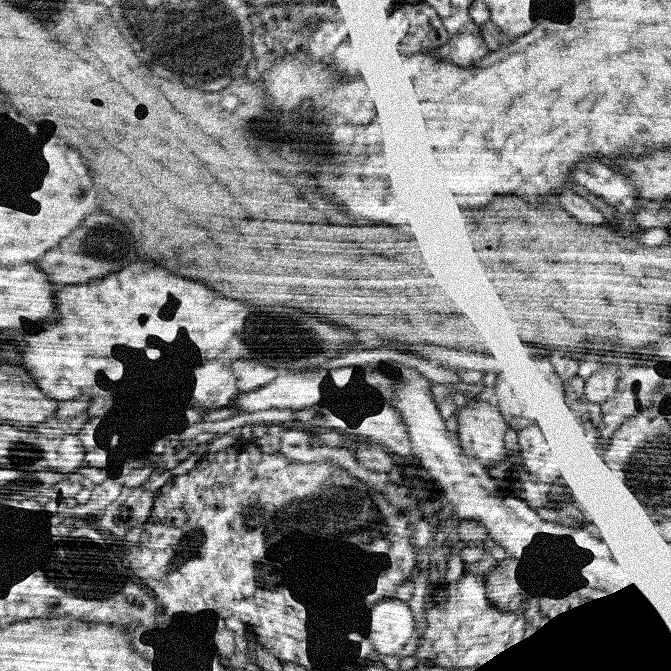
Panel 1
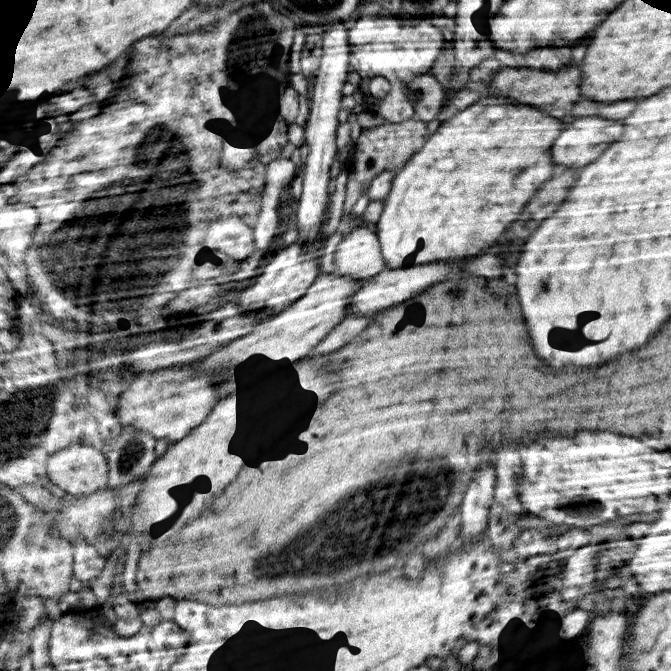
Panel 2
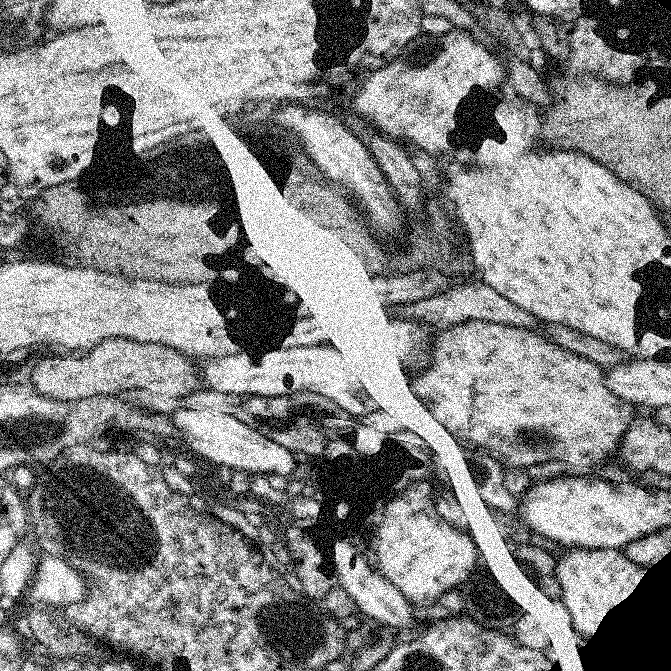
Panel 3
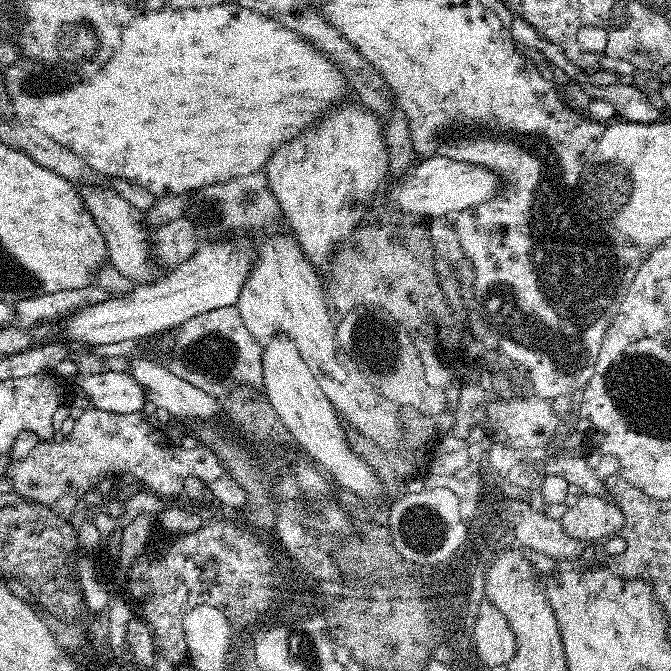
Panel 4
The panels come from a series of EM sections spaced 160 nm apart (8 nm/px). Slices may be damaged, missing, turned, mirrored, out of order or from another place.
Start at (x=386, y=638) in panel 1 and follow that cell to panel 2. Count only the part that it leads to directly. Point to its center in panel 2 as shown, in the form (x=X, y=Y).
(x=14, y=227)

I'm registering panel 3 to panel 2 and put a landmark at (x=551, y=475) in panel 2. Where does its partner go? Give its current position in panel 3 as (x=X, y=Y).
(x=431, y=85)

